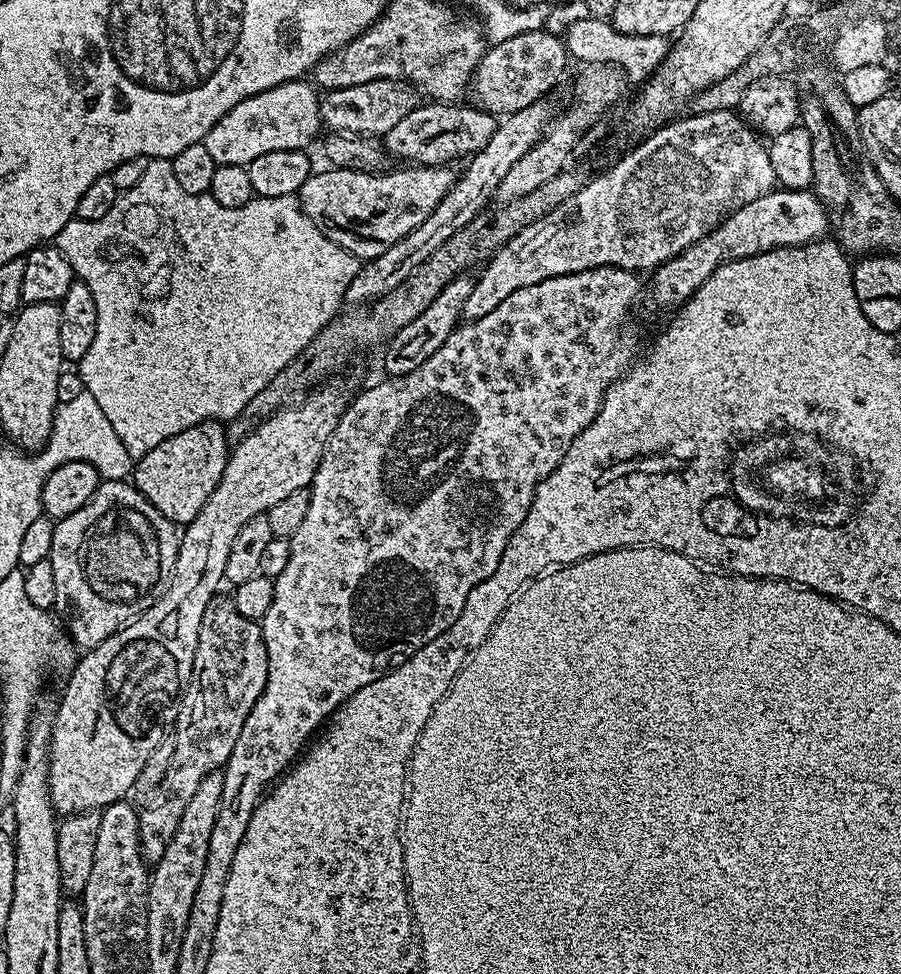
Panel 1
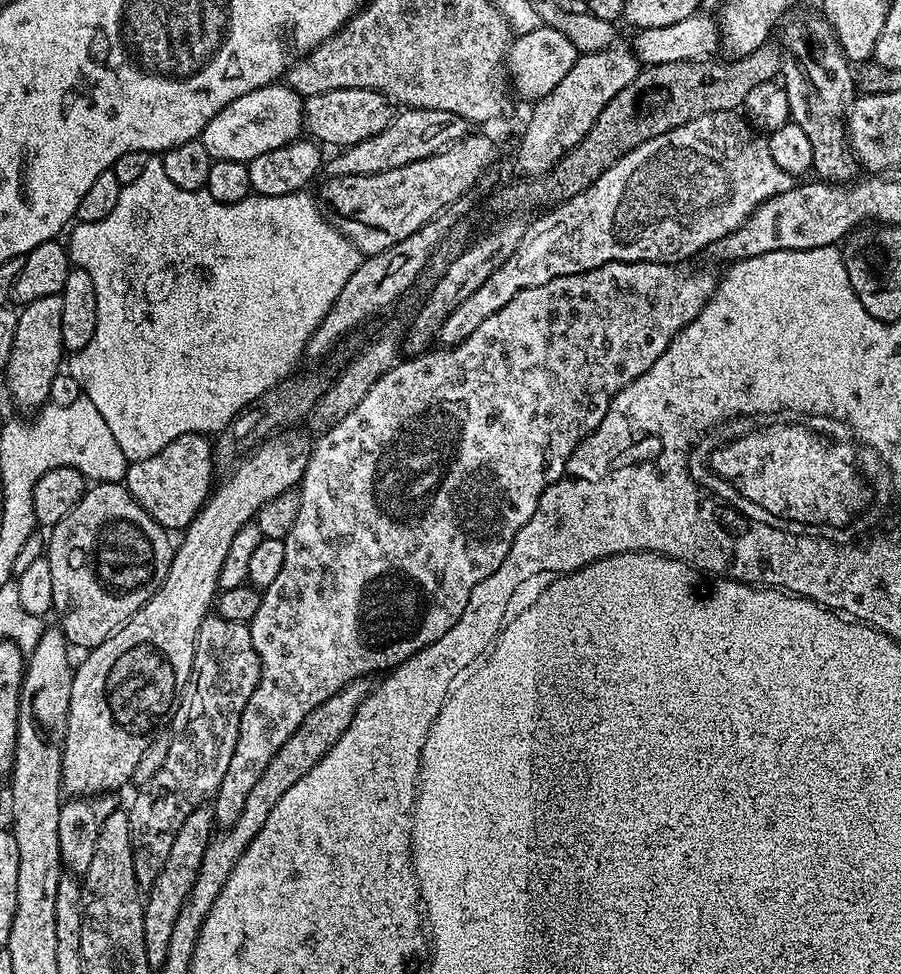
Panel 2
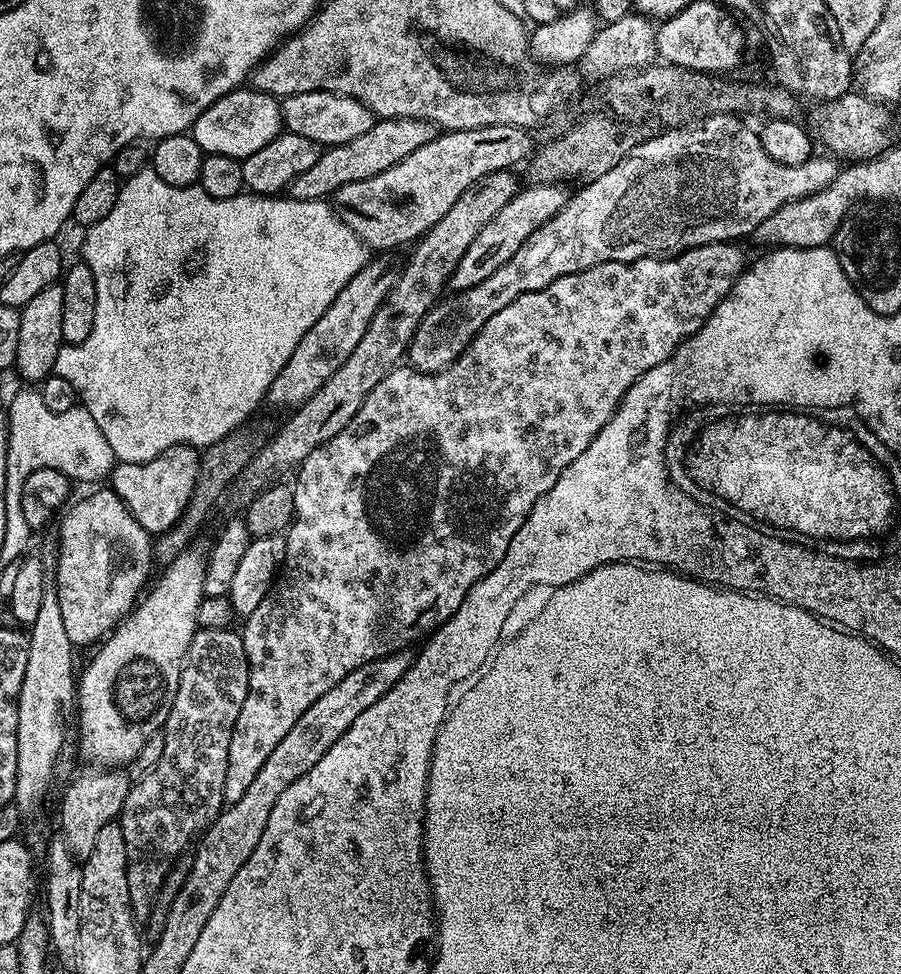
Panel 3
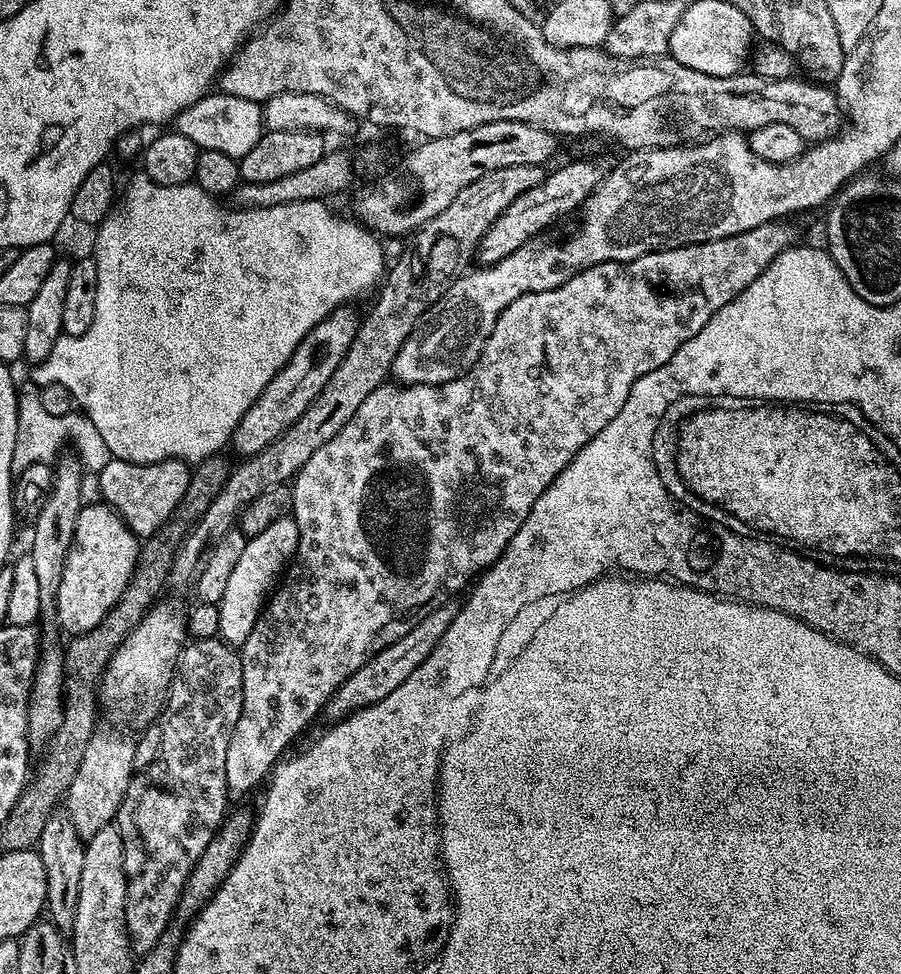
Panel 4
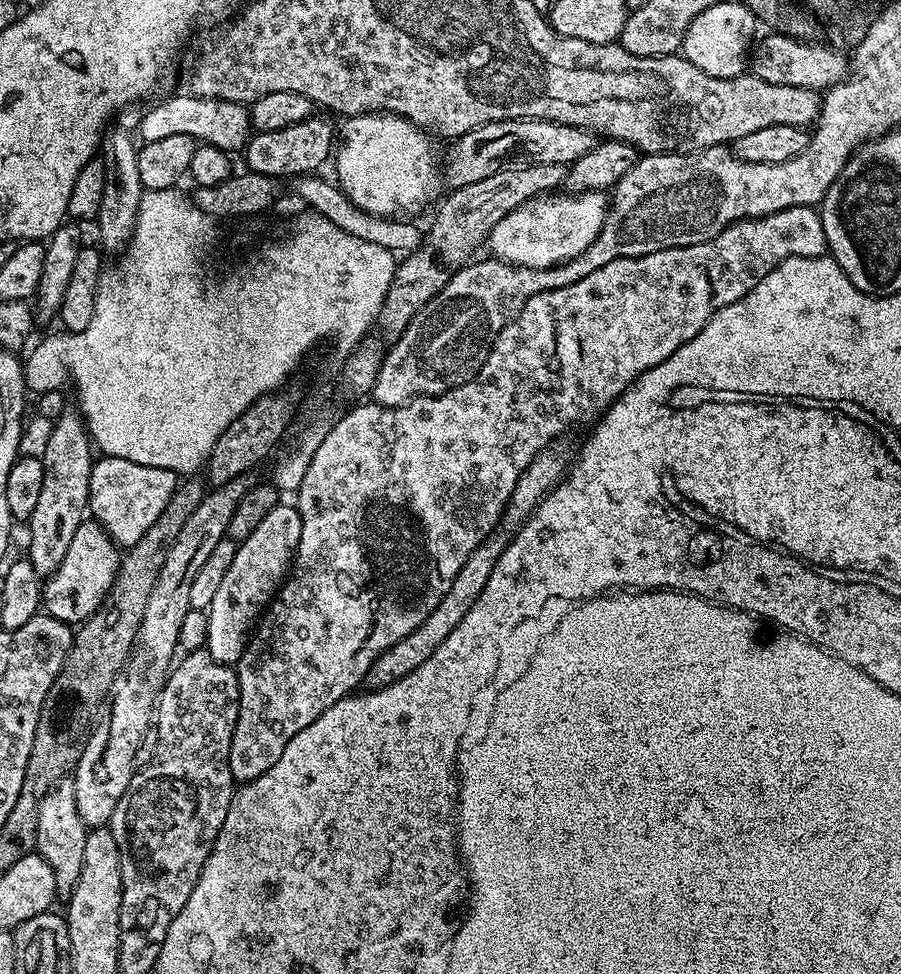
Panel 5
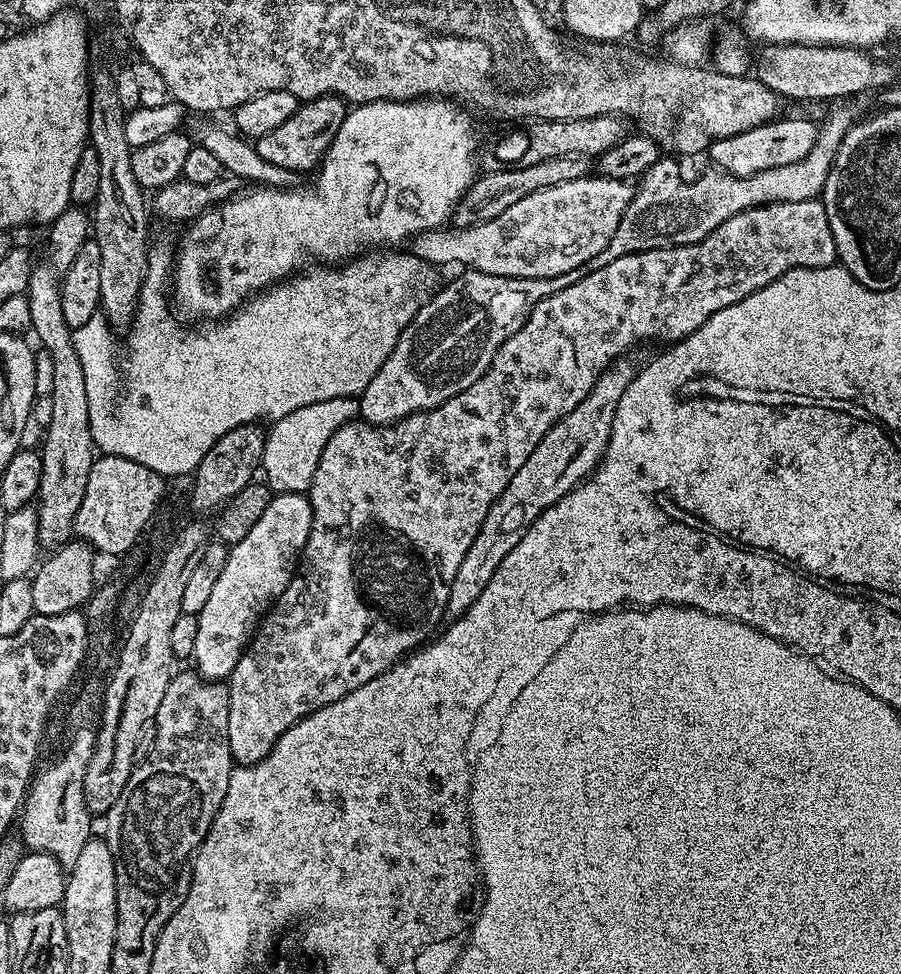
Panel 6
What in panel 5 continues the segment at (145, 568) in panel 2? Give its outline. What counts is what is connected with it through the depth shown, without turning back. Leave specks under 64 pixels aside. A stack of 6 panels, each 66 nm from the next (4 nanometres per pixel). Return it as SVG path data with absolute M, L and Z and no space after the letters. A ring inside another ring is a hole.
M85 519L74 533L74 542L70 542L70 550L66 550L66 558L62 558L58 570L43 581L43 611L73 626L89 620L104 601L104 595L112 591L121 555L121 549L109 538L108 531L95 520Z

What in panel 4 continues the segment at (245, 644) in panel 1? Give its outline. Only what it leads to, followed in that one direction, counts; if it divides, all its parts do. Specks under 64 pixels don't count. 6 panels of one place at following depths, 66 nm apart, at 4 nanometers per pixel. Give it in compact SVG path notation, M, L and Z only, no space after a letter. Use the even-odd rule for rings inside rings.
M219 638L192 640L185 643L184 650L180 653L179 660L176 661L176 670L172 678L172 684L168 687L168 698L164 705L164 711L158 720L158 723L162 726L160 753L157 754L154 762L147 770L136 772L133 775L130 786L122 798L122 806L118 810L114 821L117 830L122 834L122 858L124 859L124 873L126 874L126 930L128 931L130 946L137 957L144 956L150 950L154 950L158 938L162 938L162 934L166 931L168 925L173 923L182 890L186 886L198 858L202 858L206 846L210 846L216 829L223 824L225 815L229 811L230 797L226 786L226 750L230 746L232 731L240 717L243 701L242 662L240 661L239 651L233 645L225 644Z

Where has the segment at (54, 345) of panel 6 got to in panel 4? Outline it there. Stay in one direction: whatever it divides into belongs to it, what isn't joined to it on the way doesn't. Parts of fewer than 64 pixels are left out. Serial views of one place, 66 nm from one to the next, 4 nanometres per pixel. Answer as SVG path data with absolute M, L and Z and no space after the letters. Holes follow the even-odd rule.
M61 455L55 461L52 489L38 514L38 518L31 521L30 524L30 528L32 528L30 554L34 558L38 587L42 594L40 620L50 624L50 626L56 624L58 585L62 582L62 570L66 570L66 558L74 538L74 526L78 522L78 514L82 507L82 501L85 499L85 497L83 498L85 473L82 471L82 465L75 455L66 455Z

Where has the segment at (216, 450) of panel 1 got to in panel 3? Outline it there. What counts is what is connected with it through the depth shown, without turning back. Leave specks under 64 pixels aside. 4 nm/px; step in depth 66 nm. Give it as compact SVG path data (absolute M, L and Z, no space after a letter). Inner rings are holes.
M189 444L170 446L162 450L158 458L150 458L150 462L117 463L110 475L110 488L122 498L130 514L134 514L149 534L159 534L173 528L186 510L186 502L190 502L190 494L194 494L194 484L198 482L199 466L200 452L197 449Z

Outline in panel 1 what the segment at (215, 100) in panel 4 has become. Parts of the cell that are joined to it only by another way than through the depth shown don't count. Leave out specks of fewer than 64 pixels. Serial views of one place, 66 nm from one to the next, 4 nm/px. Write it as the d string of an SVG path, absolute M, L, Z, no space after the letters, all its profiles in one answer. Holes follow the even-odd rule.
M307 79L288 80L282 86L274 86L270 90L262 90L262 94L254 94L234 110L222 114L218 122L210 130L210 134L205 136L202 143L206 150L210 150L210 158L214 158L216 164L243 164L247 166L254 162L254 158L259 158L261 154L270 154L270 150L298 150L307 149L308 143L322 132L320 123L320 96L317 89L313 87Z

